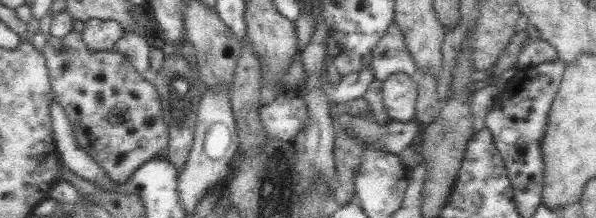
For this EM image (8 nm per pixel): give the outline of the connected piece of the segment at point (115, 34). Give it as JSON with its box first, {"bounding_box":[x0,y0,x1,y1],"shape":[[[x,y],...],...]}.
{"bounding_box":[81,18,125,50],"shape":[[[92,18],[85,22],[81,39],[89,50],[112,50],[125,31],[117,21]]]}

